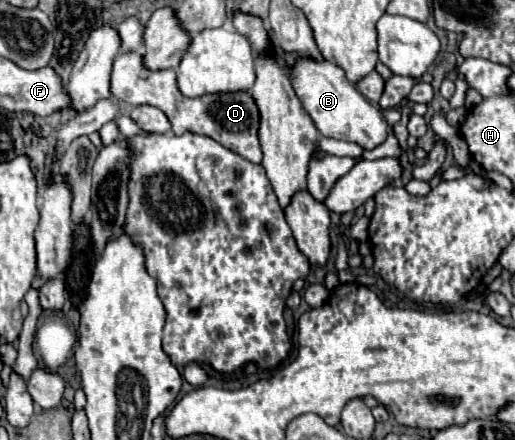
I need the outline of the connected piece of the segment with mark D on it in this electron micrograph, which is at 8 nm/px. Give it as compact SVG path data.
M136 52L118 54L112 68L112 96L118 100L132 104L132 106L156 106L160 108L170 124L174 124L174 134L184 132L196 132L210 136L224 148L232 150L234 154L260 164L260 140L258 140L258 128L260 128L260 112L256 110L256 100L250 92L224 92L224 94L206 94L200 98L186 98L180 94L176 86L176 74L174 70L146 70L142 66L142 56Z

